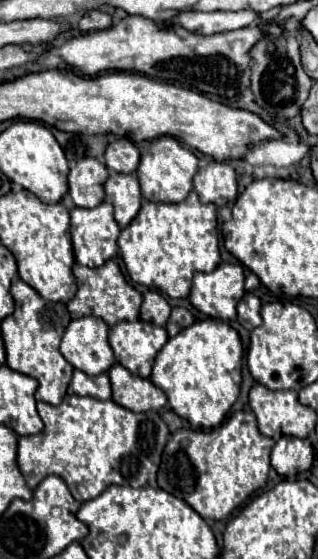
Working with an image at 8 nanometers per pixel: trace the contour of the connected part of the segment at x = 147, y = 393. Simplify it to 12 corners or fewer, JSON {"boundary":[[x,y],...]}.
{"boundary":[[120,364],[108,376],[112,400],[132,412],[160,410],[166,394]]}

